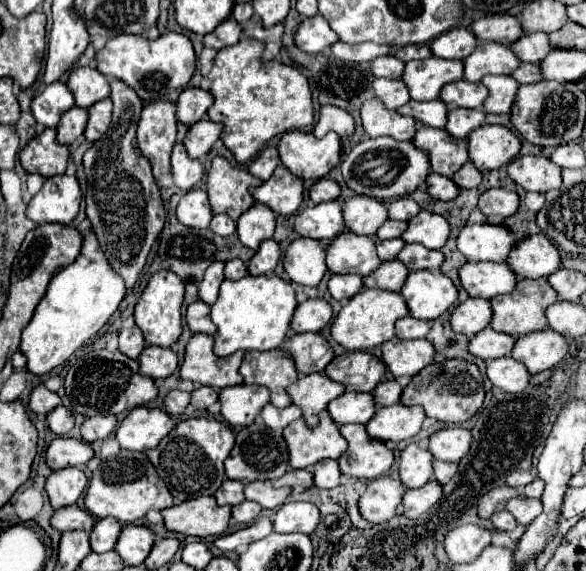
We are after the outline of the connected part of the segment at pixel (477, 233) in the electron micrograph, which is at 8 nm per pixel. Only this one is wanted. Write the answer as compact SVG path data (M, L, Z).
M468 224L458 234L458 250L470 262L506 262L514 244L512 232L502 224Z

